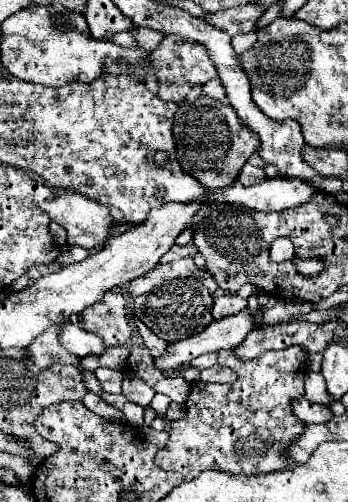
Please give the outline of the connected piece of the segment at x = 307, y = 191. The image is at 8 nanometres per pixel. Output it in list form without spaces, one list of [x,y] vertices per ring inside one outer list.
[[[275,175],[251,187],[243,187],[241,183],[235,181],[231,187],[225,187],[223,191],[219,189],[209,197],[215,201],[225,201],[255,211],[283,211],[311,201],[315,193],[317,187],[313,187],[307,181],[301,181],[299,177]]]

